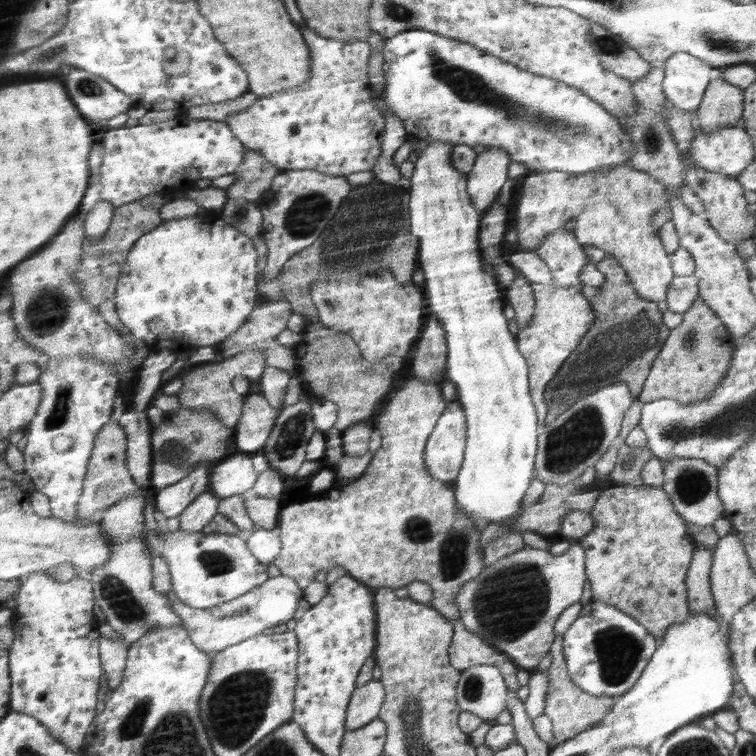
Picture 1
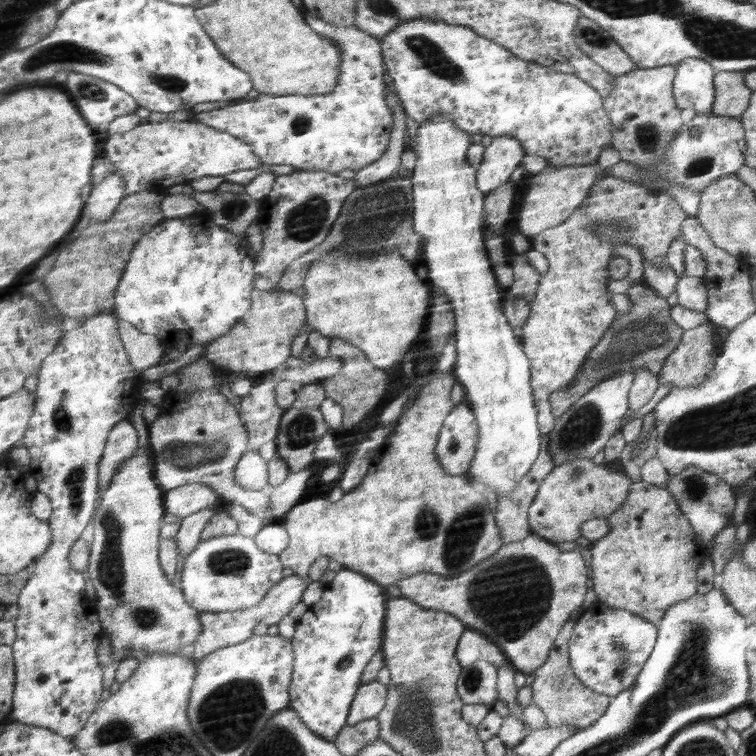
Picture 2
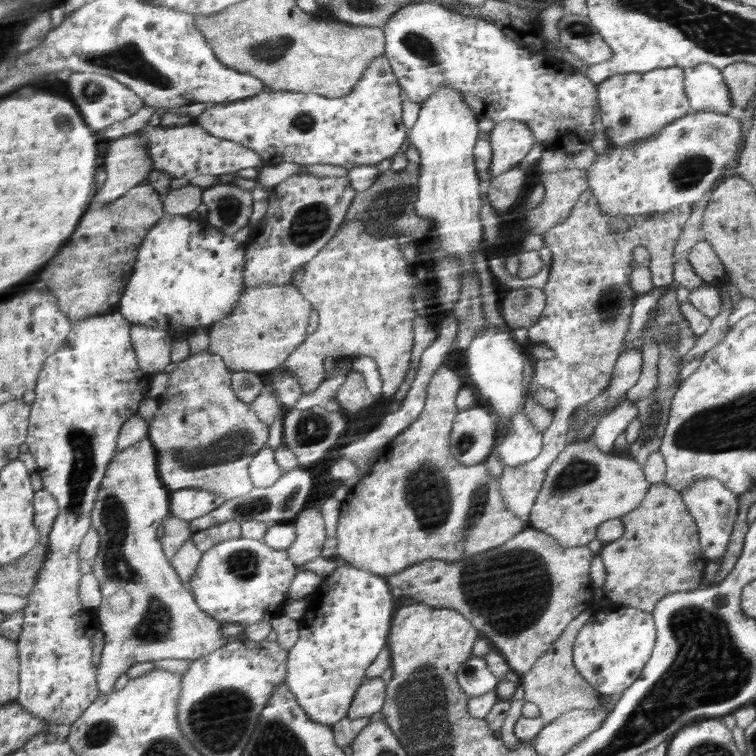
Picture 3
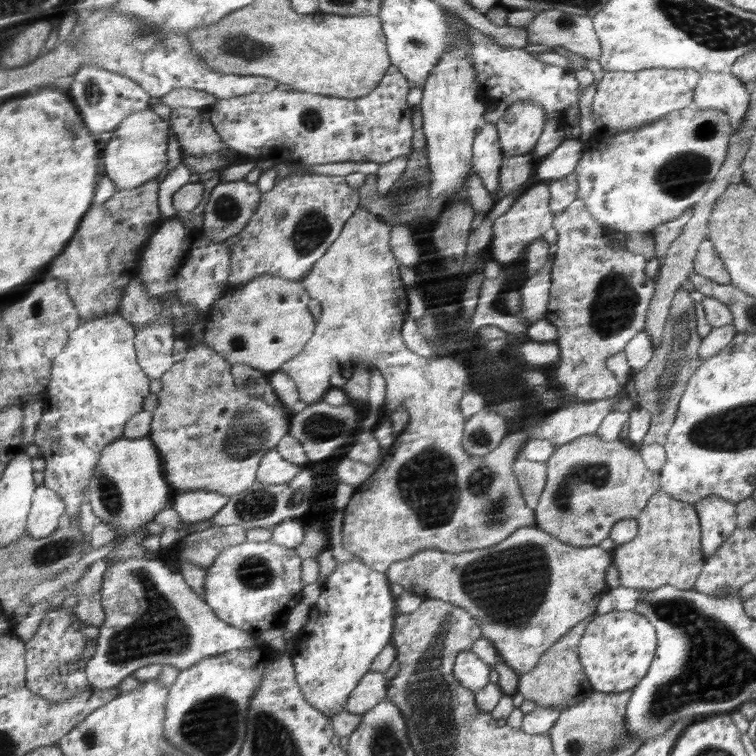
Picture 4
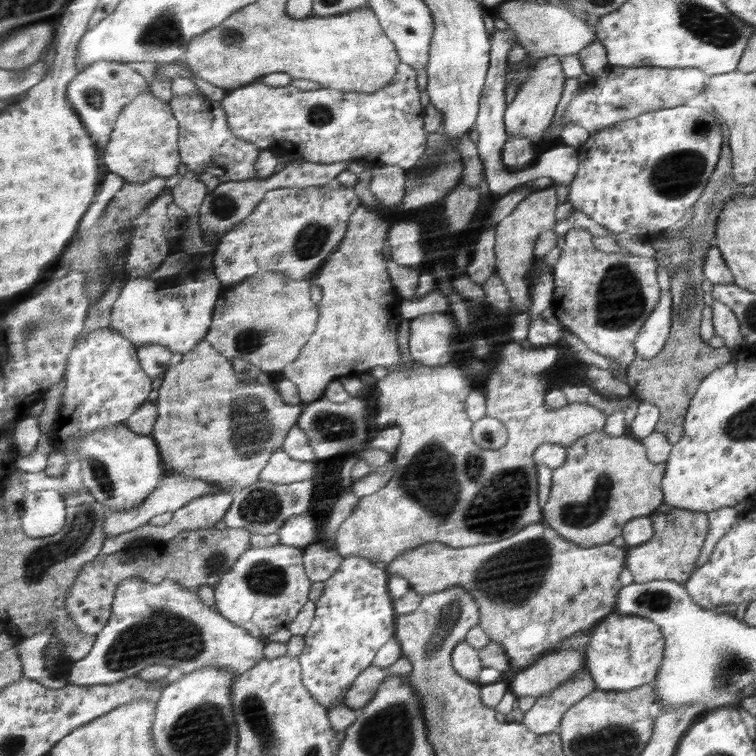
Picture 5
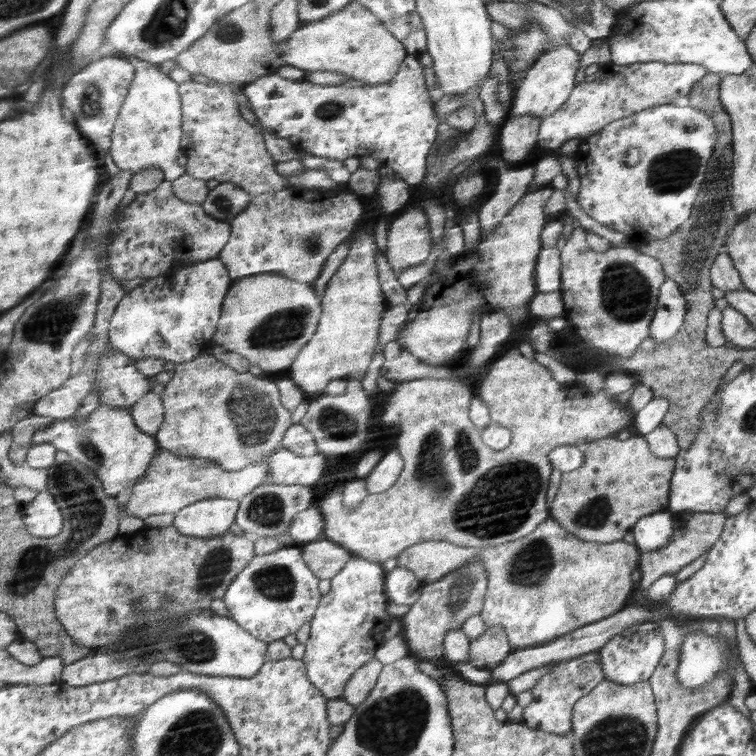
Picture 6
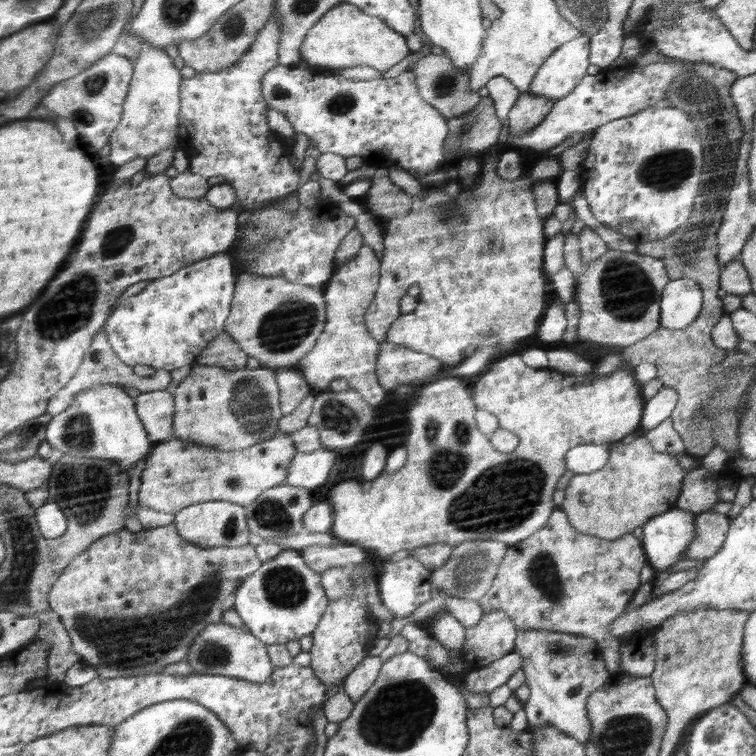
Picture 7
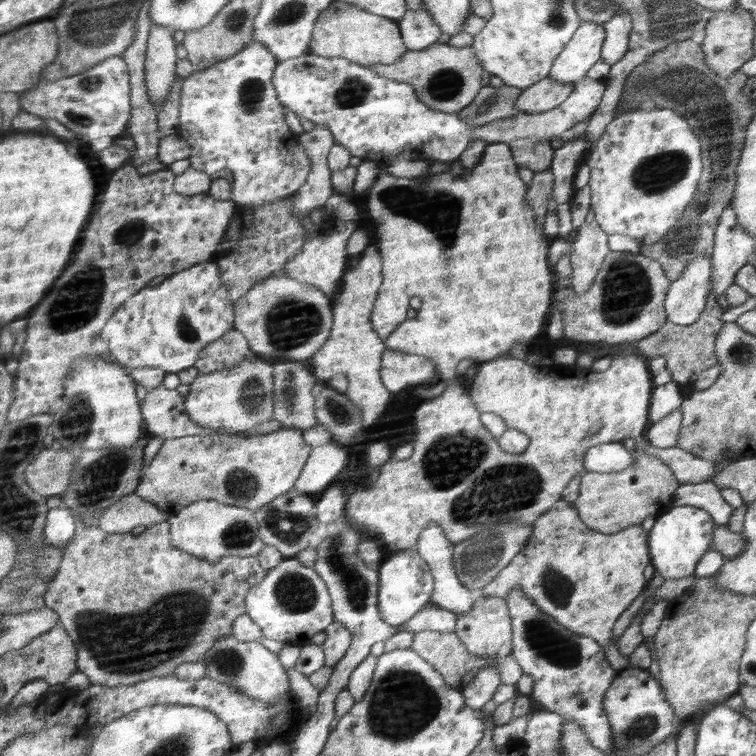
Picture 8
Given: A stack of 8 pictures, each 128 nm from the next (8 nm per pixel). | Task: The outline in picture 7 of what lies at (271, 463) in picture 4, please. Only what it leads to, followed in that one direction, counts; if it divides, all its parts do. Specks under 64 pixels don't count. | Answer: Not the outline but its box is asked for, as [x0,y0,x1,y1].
[285,447,336,488]

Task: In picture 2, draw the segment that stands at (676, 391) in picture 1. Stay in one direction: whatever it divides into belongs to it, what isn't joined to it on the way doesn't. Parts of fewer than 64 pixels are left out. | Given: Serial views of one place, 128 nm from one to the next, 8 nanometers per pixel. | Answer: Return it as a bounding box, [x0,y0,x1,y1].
[657,322,722,388]

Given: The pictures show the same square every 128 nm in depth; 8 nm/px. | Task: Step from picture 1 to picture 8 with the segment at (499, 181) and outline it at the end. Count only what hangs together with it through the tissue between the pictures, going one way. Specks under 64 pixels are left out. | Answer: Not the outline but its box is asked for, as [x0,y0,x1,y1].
[549,22,606,82]

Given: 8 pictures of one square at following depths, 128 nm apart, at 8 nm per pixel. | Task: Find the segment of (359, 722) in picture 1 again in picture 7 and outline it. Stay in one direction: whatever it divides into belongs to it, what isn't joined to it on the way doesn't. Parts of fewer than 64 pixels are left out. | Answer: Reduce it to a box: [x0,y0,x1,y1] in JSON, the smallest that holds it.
[342,655,383,703]

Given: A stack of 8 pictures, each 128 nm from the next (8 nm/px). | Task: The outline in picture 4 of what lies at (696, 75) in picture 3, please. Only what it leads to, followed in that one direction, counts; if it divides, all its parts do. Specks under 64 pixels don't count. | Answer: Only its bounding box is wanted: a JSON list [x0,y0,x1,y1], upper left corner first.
[693,69,752,134]

